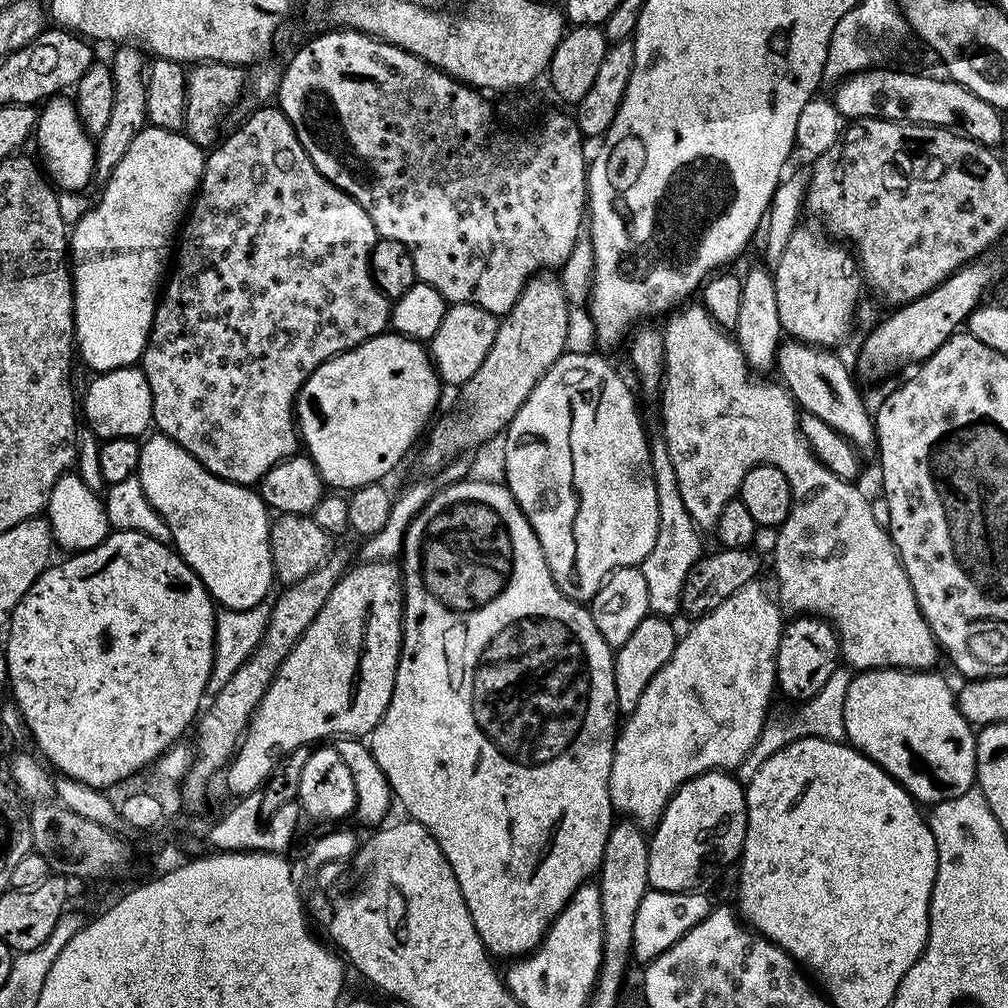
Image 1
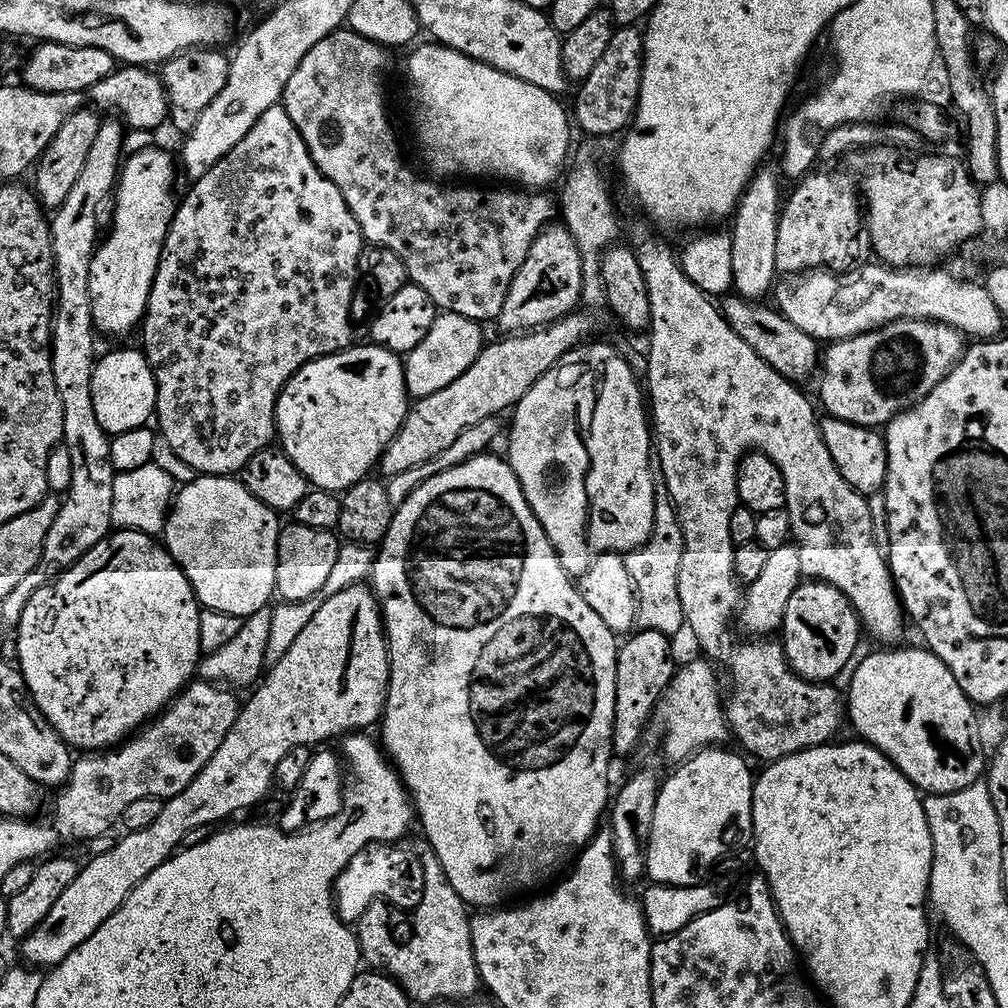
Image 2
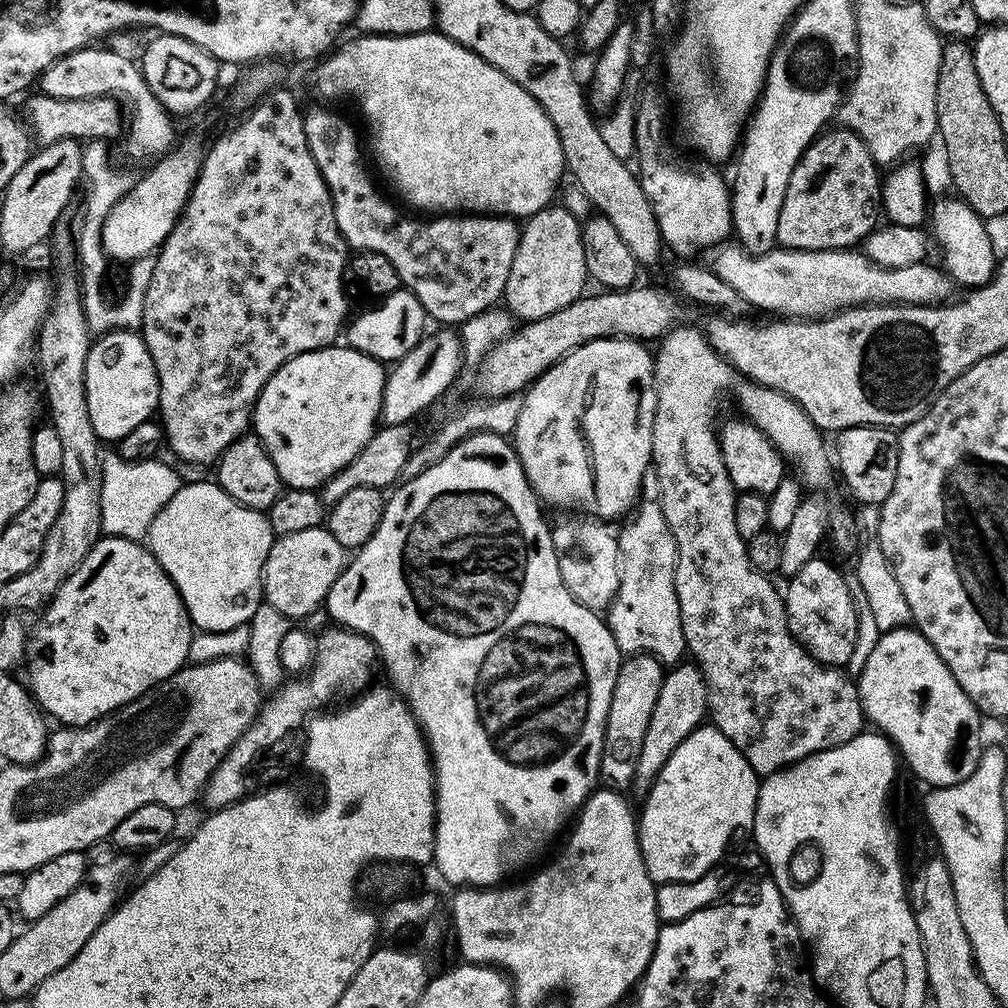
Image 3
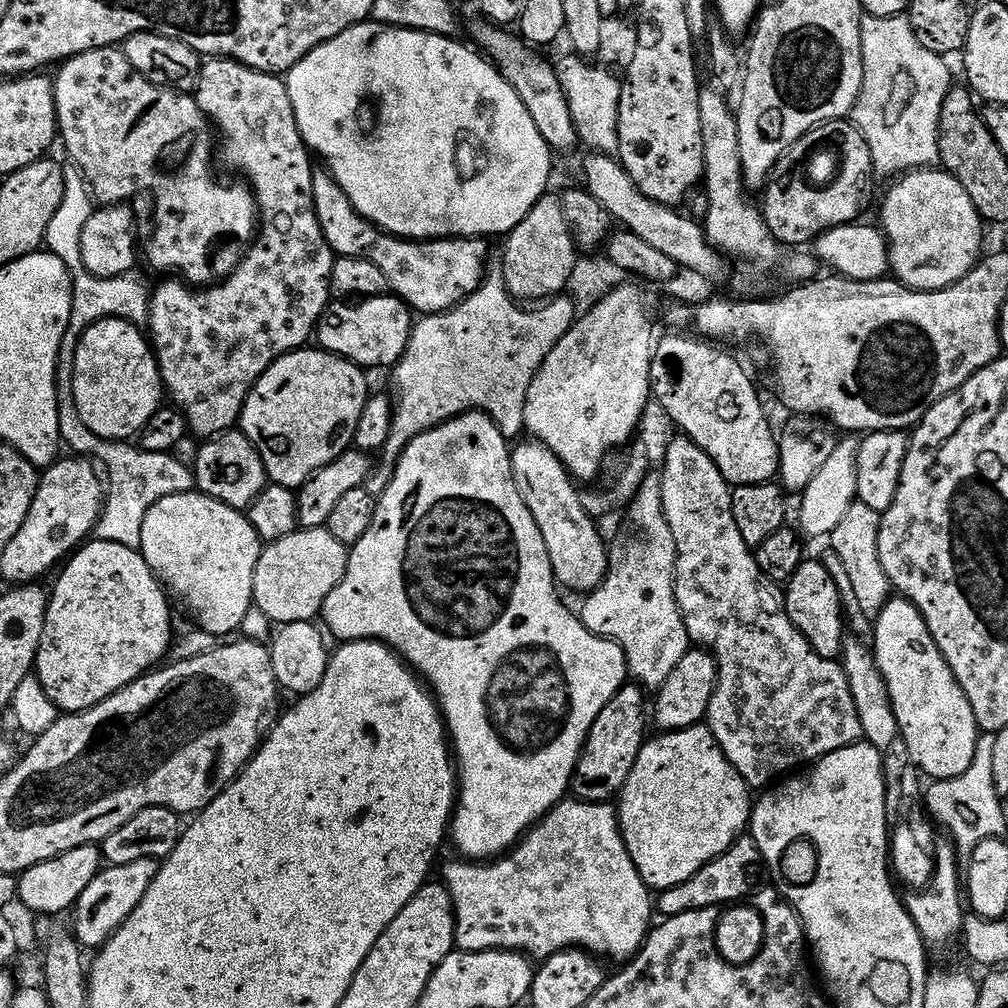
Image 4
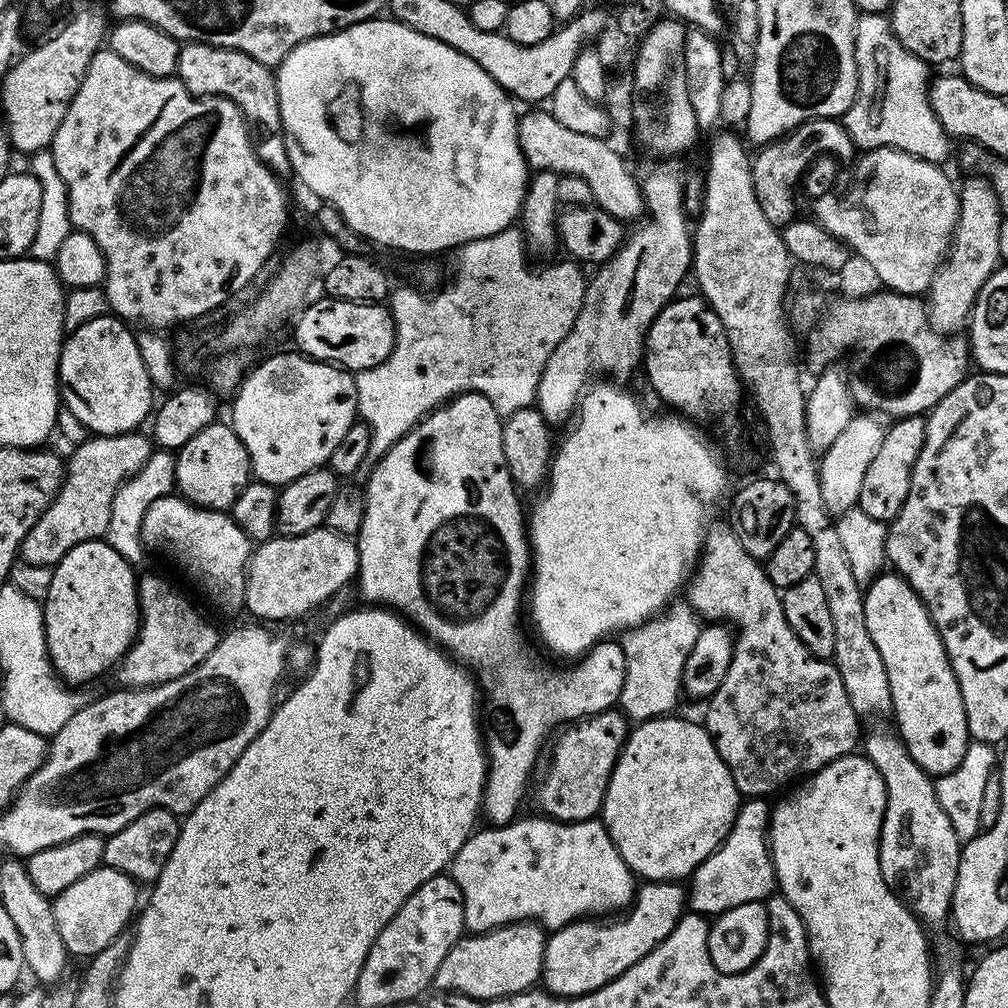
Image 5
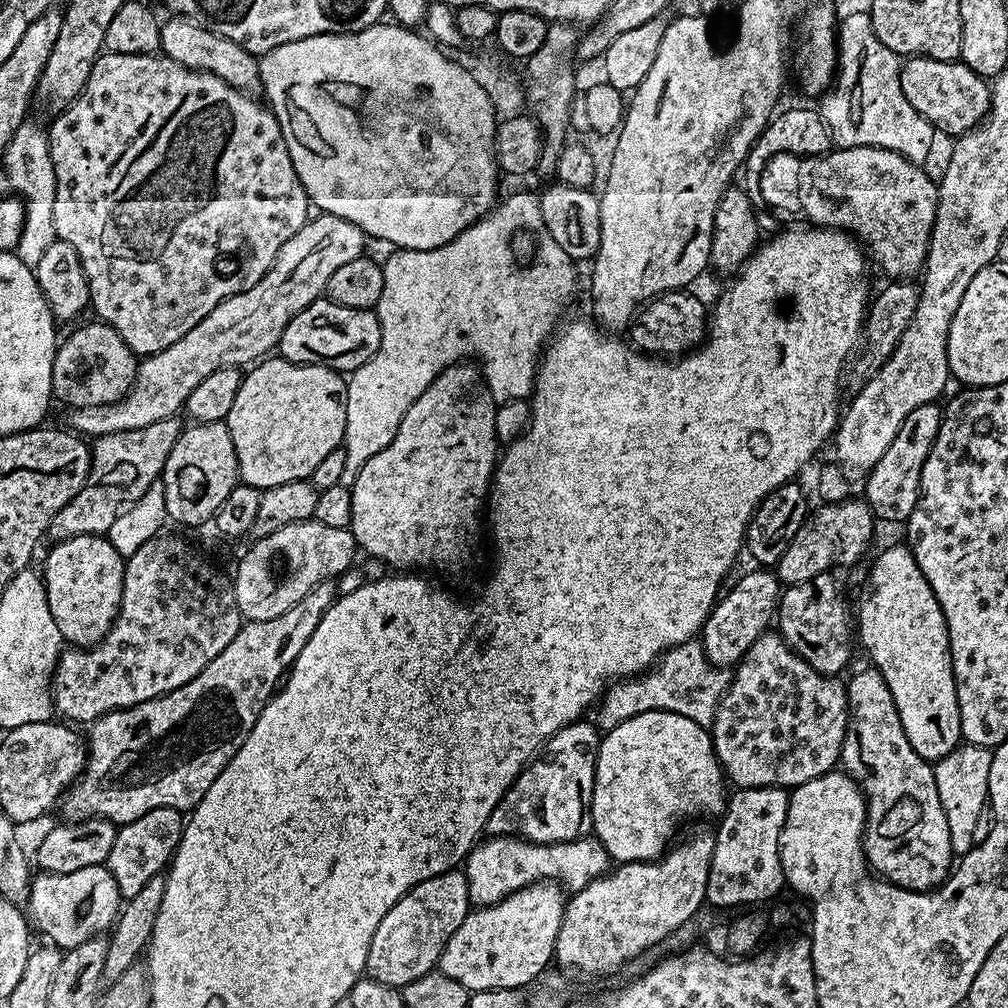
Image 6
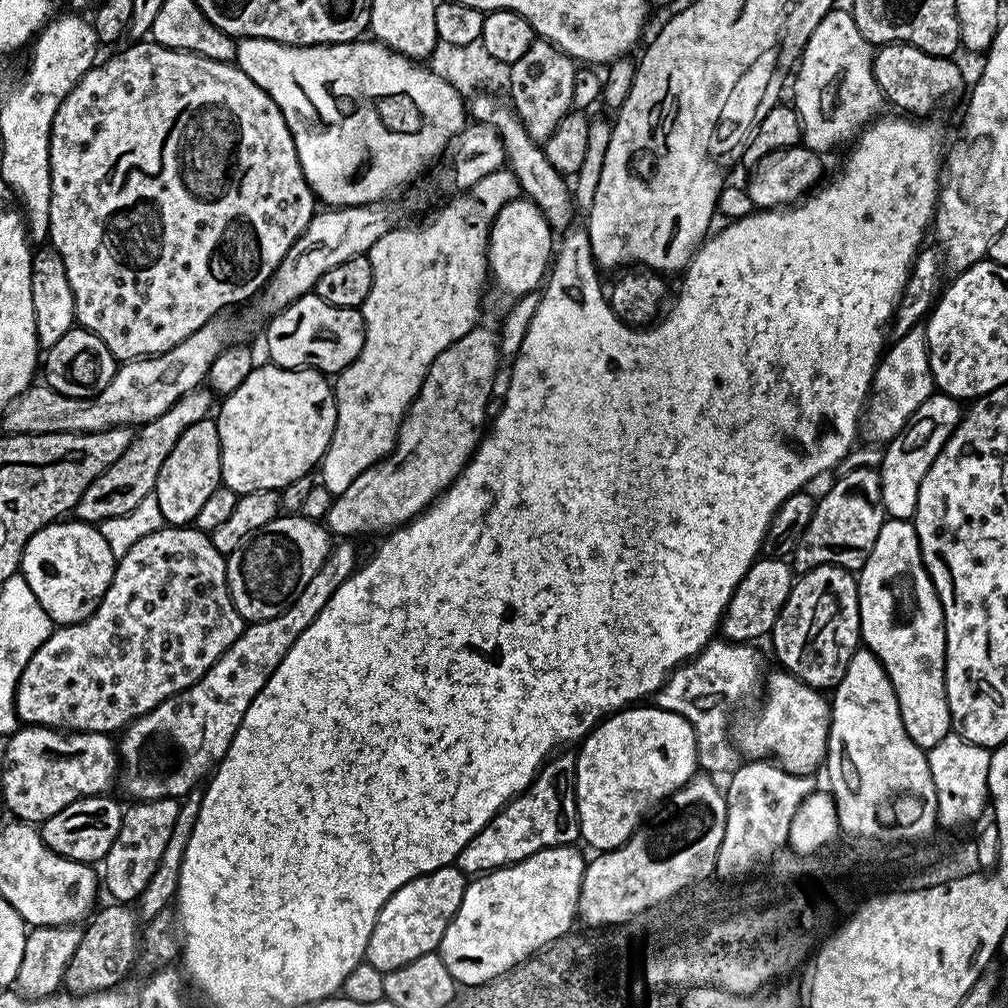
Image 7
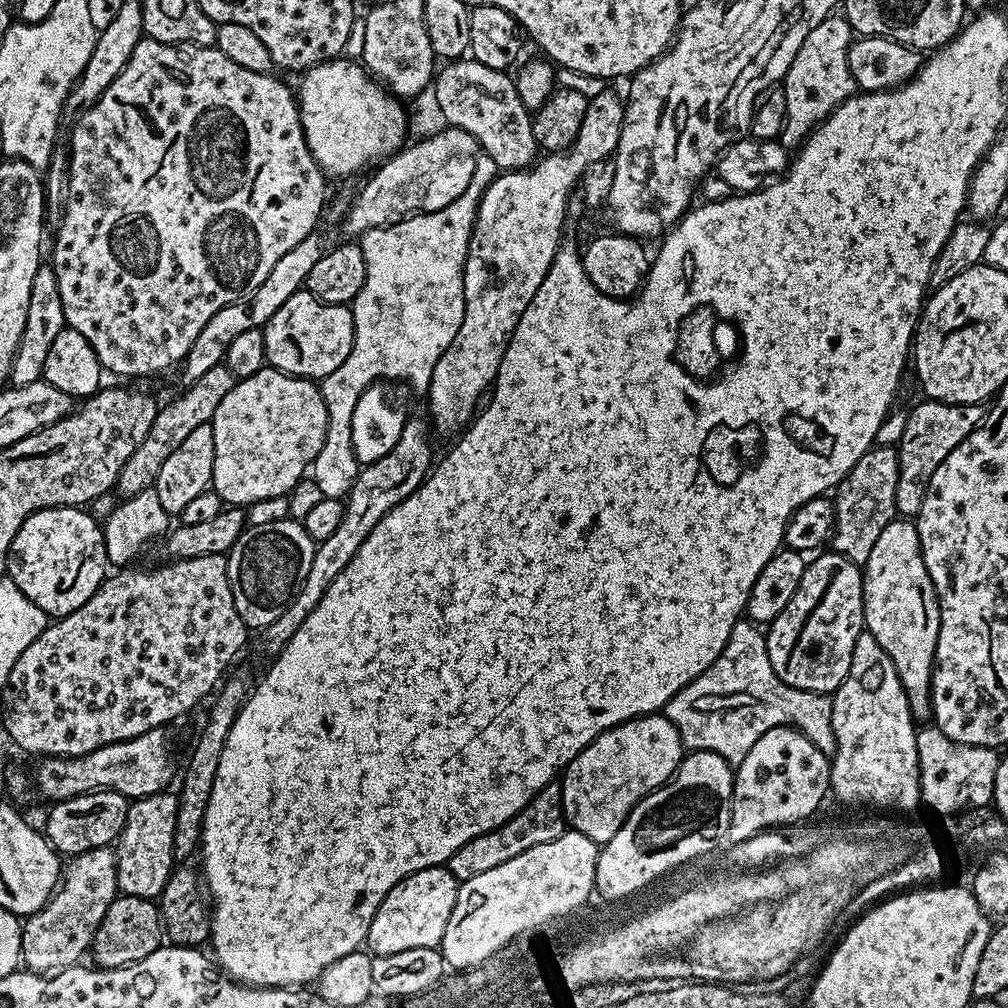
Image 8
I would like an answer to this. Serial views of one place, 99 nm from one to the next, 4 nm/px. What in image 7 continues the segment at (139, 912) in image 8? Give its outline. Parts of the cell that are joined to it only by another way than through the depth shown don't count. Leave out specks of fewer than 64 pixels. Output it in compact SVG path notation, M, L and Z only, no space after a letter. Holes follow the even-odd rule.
M108 902L108 905L98 912L83 925L78 950L74 950L74 958L70 958L66 966L63 987L77 996L104 992L107 988L115 988L125 983L127 976L124 975L132 967L137 967L142 951L142 924L129 905Z

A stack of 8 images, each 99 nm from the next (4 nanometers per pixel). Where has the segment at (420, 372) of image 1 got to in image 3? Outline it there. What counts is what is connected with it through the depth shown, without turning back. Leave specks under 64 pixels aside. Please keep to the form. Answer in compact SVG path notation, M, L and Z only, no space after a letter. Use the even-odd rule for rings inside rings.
M329 346L290 358L262 386L262 394L258 394L256 409L252 411L251 427L270 458L274 458L274 466L278 466L280 479L287 487L319 489L338 470L354 462L362 446L376 433L385 379L386 368L381 361L347 346Z

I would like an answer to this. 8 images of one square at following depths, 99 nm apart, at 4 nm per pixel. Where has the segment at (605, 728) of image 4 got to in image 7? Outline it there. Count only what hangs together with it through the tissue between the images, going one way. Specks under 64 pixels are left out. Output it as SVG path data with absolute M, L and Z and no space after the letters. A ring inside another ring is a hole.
M556 754L551 757L545 763L544 767L540 769L538 775L532 780L532 785L525 790L520 792L516 796L512 797L511 800L505 804L502 810L498 810L498 814L494 814L494 818L490 818L490 822L486 822L486 826L478 834L474 834L474 838L470 838L470 842L466 842L466 846L458 854L458 858L455 862L455 867L459 868L465 876L469 878L475 878L483 876L489 872L493 872L496 868L504 868L508 864L517 864L522 862L526 858L530 858L534 854L538 854L542 850L547 848L562 848L565 846L572 846L580 840L580 827L578 826L578 810L576 809L576 757L575 755L569 754L569 756L560 756L564 754Z

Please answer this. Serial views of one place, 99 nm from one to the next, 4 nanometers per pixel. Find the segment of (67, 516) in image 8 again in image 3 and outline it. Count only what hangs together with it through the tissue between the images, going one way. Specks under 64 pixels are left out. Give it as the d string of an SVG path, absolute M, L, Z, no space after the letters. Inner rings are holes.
M104 536L96 541L95 546L90 550L90 554L86 554L86 558L74 570L74 574L70 574L70 578L66 578L64 585L57 590L51 604L40 613L40 618L37 620L36 627L33 628L28 642L26 668L28 664L29 681L27 680L27 683L30 685L30 692L36 704L52 720L53 718L60 720L56 722L70 728L81 728L94 723L95 720L101 720L103 716L109 716L111 712L115 712L123 704L129 704L140 696L151 693L157 684L168 680L178 669L185 667L189 663L188 655L190 654L193 635L192 620L188 617L188 611L174 586L174 582L165 574L162 566L152 557L152 553L148 551L147 547L143 543L127 540L121 536Z

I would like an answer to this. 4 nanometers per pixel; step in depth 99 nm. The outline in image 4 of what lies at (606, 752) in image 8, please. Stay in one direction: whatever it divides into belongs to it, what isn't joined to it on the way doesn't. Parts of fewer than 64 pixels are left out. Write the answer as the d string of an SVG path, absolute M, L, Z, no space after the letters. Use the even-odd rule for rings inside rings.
M701 722L699 724L691 724L688 728L664 730L656 735L660 736L649 735L645 739L644 745L638 750L638 758L634 762L634 766L630 766L630 774L626 778L626 782L620 787L618 793L618 801L620 800L620 804L618 803L618 815L620 817L620 833L626 842L626 850L634 862L642 882L647 884L649 889L663 890L674 886L678 882L686 882L686 878L693 876L703 864L710 862L716 856L721 856L741 833L749 827L754 800L750 795L747 782L740 777L738 770L734 770L734 766L726 758L726 754L722 754L722 750L718 746L714 734L708 729L707 723Z

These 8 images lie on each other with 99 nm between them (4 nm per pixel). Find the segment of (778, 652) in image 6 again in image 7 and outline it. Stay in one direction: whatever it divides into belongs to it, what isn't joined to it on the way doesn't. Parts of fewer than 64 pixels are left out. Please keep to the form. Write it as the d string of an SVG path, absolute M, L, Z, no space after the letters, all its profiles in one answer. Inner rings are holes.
M769 671L763 681L764 701L761 702L760 709L748 712L745 716L737 715L731 721L732 743L741 757L748 760L769 759L790 774L812 776L815 768L819 764L821 767L828 758L828 735L832 717L829 697L821 689L812 688L789 672L775 671Z

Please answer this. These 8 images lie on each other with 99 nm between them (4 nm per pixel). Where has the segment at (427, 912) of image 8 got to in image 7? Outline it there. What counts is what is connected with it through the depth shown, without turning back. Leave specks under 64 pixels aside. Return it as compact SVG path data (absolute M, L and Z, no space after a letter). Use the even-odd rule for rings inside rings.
M449 866L406 882L406 886L399 888L382 906L378 914L378 922L374 926L374 934L370 934L370 942L366 946L365 961L370 966L374 966L374 970L386 973L414 962L414 958L422 958L422 954L437 951L442 942L442 934L446 934L446 926L450 926L450 918L454 918L458 906L462 906L462 894L466 890L468 881L469 877L459 868Z

